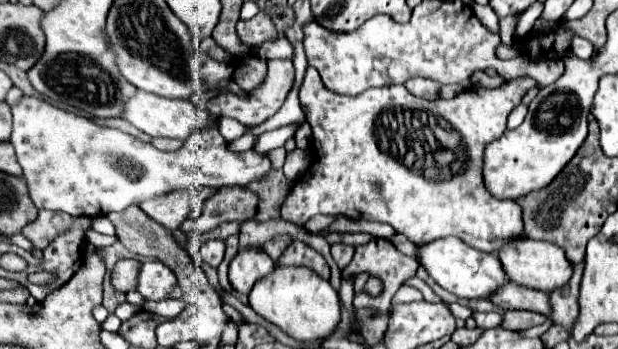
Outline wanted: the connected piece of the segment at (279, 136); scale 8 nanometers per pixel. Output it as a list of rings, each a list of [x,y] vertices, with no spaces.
[[[288,125],[288,127],[280,127],[280,129],[276,129],[276,131],[262,133],[262,135],[258,137],[258,143],[256,143],[254,151],[256,151],[258,155],[262,155],[262,157],[268,157],[268,153],[270,153],[272,149],[276,149],[276,147],[282,147],[284,141],[294,135],[294,131],[296,131],[296,127],[294,127],[294,125]]]

